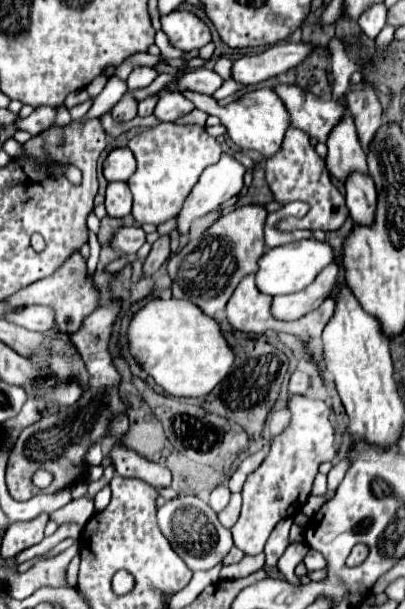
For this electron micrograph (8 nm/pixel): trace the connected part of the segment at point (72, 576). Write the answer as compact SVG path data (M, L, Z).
M76 555L67 567L66 580L70 586L75 586L78 579L78 572L80 566L80 555Z

